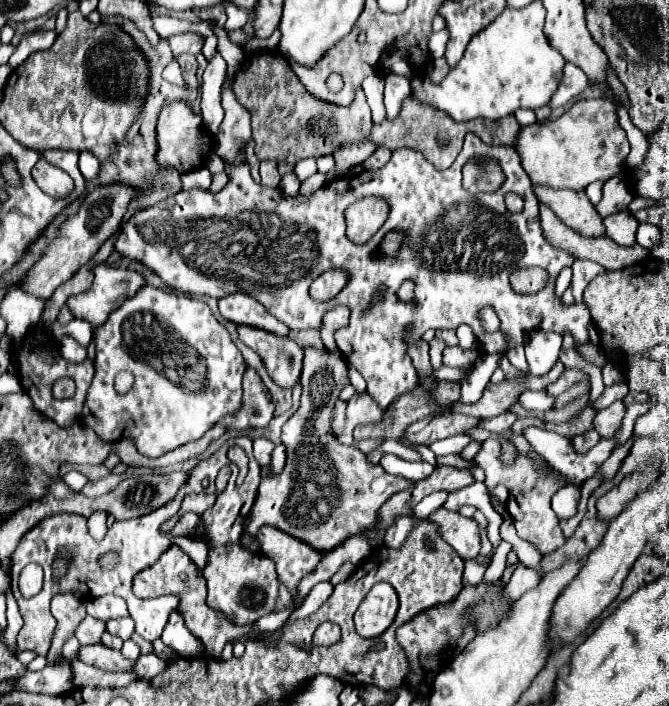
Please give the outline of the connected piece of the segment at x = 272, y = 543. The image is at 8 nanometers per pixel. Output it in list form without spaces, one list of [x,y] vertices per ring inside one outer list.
[[[262,526],[256,534],[262,542],[262,552],[274,560],[278,568],[278,580],[288,586],[288,590],[296,596],[298,582],[316,568],[322,556],[316,556],[312,548],[300,544],[300,540],[292,540],[292,536],[284,536],[278,528]]]

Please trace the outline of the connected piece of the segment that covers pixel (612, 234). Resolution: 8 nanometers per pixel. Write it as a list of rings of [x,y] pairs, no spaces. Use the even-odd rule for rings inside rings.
[[[628,210],[620,212],[618,216],[608,216],[608,220],[604,220],[604,226],[606,226],[606,236],[618,246],[624,246],[624,248],[634,246],[638,222]]]

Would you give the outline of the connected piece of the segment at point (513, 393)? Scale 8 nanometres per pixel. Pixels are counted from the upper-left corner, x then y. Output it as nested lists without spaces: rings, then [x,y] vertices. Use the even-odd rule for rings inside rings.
[[[556,362],[554,368],[544,374],[544,376],[532,376],[526,374],[524,380],[512,380],[512,378],[504,378],[500,384],[488,384],[484,390],[484,396],[476,402],[476,404],[454,404],[454,412],[462,412],[466,416],[474,416],[478,420],[482,418],[492,418],[498,416],[506,410],[510,410],[510,406],[514,406],[518,402],[518,396],[528,390],[544,390],[550,382],[556,382],[558,376],[562,374],[564,364]],[[546,384],[546,386],[544,386]]]

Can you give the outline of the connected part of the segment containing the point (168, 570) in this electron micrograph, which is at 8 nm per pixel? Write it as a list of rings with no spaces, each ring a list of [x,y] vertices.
[[[170,546],[166,552],[162,552],[162,556],[156,560],[156,564],[144,568],[142,572],[138,572],[134,576],[134,592],[140,598],[158,598],[158,596],[164,596],[164,594],[178,596],[180,604],[178,604],[176,612],[184,618],[184,626],[190,630],[190,634],[196,636],[204,644],[206,654],[210,658],[220,658],[226,642],[236,642],[244,634],[256,630],[254,622],[238,626],[238,624],[230,622],[230,618],[226,614],[206,606],[206,580],[202,576],[202,570],[178,546]]]

